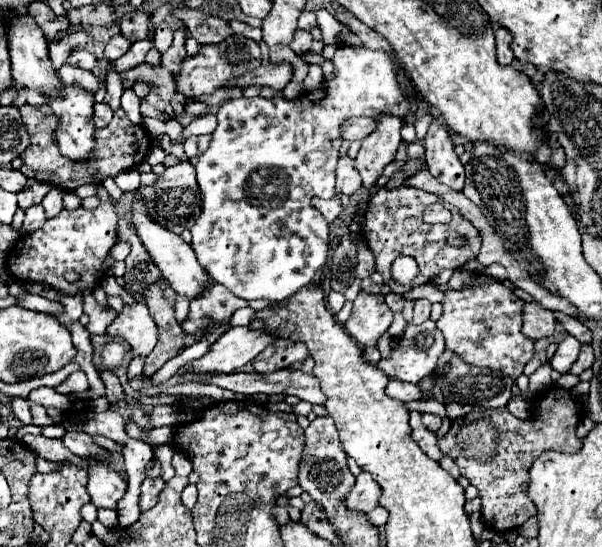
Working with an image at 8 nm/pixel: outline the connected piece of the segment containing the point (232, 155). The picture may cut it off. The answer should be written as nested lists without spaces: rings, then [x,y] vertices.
[[[339,46],[333,64],[333,78],[323,78],[317,88],[303,92],[295,100],[285,100],[283,92],[277,92],[273,98],[227,100],[217,110],[219,126],[213,132],[209,150],[197,158],[201,214],[191,228],[191,246],[211,278],[243,300],[263,298],[281,302],[307,286],[325,264],[329,252],[329,224],[321,212],[311,206],[311,198],[337,196],[335,166],[343,140],[341,122],[351,116],[375,118],[379,114],[403,118],[409,112],[407,102],[411,94],[399,84],[399,68],[393,64],[391,52]]]

